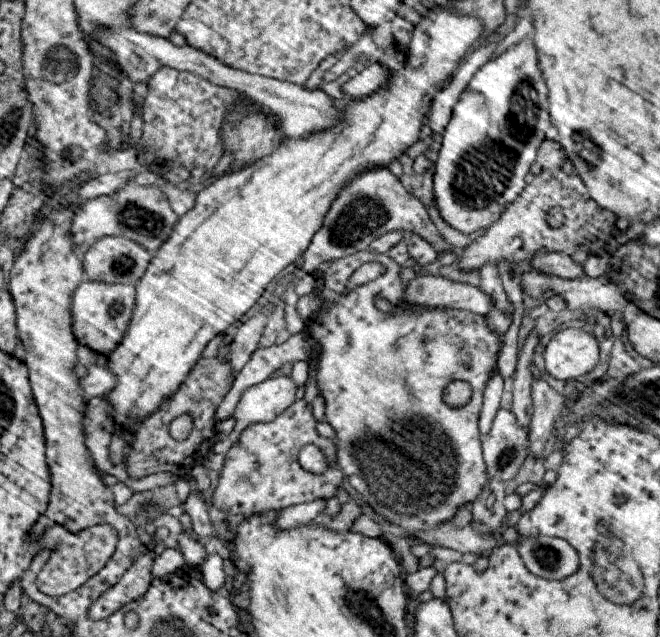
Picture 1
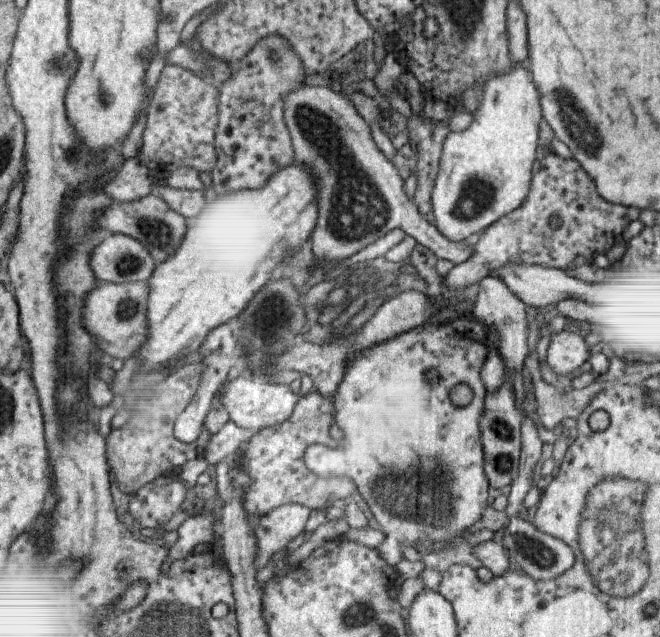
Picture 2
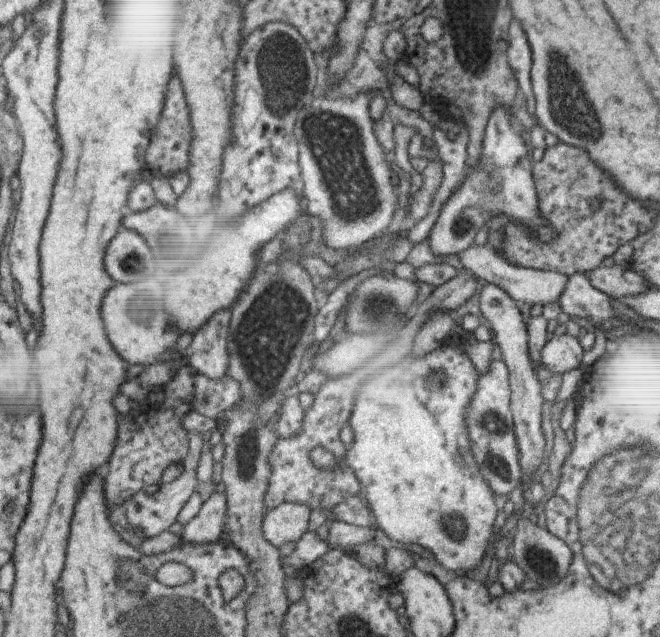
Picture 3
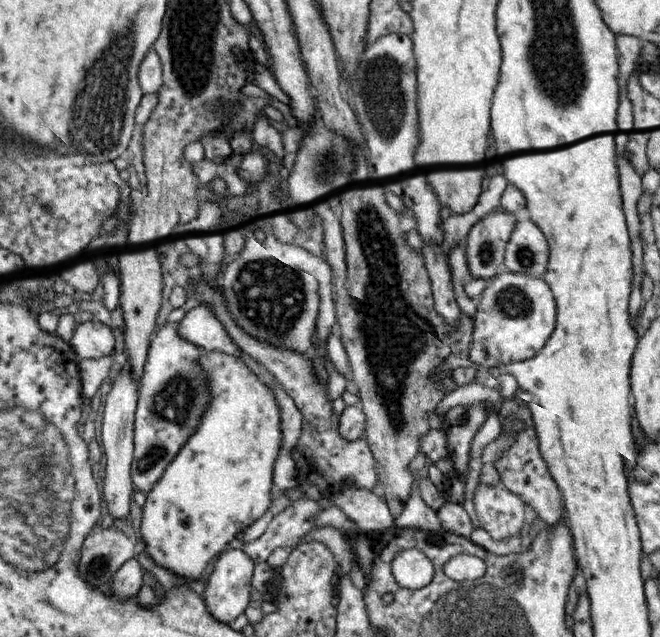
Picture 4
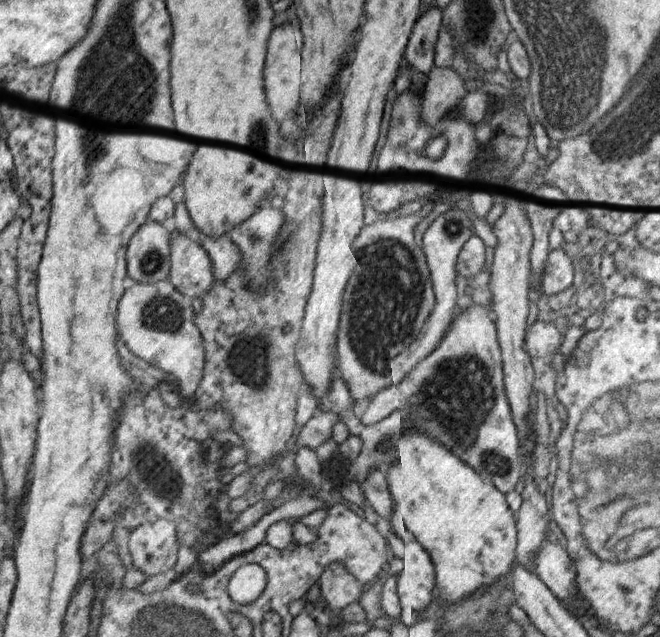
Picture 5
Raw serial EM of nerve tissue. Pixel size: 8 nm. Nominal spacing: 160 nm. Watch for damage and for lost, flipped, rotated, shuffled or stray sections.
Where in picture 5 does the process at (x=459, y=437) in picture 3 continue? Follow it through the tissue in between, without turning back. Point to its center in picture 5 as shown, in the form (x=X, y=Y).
(x=467, y=528)

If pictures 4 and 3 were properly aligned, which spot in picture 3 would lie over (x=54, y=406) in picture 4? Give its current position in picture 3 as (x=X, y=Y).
(x=596, y=418)

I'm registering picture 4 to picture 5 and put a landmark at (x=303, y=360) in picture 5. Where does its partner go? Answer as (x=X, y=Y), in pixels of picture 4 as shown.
(x=350, y=341)

